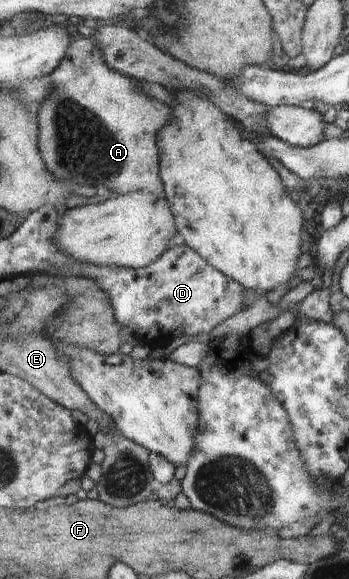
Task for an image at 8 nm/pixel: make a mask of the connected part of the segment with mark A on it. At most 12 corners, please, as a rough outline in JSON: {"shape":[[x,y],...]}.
{"shape":[[74,40],[40,106],[61,180],[163,195],[173,107]]}

